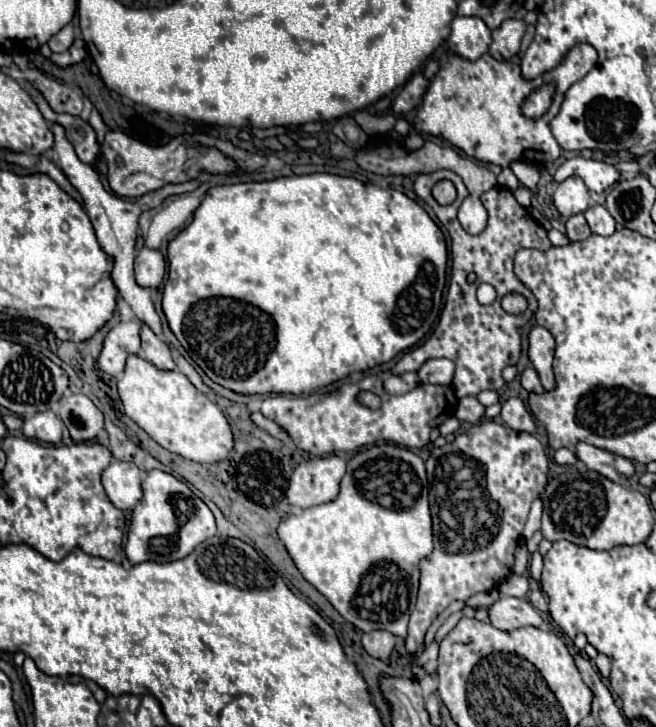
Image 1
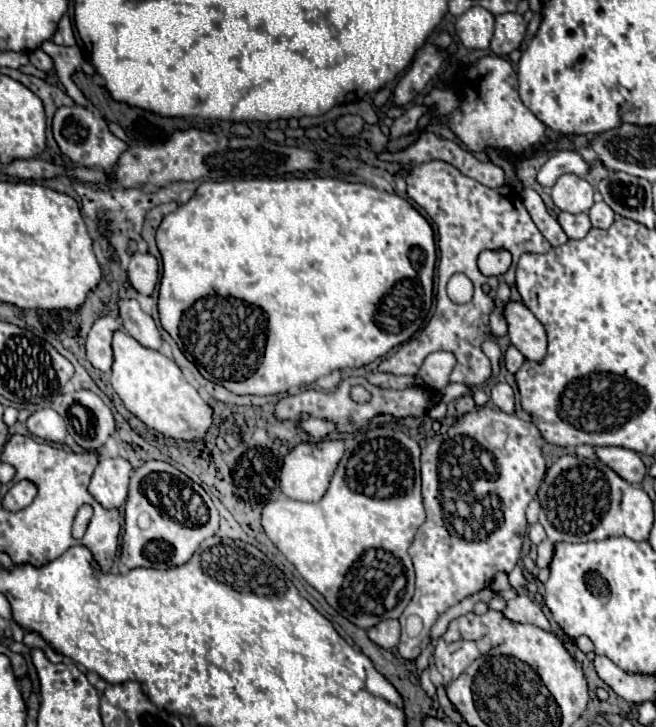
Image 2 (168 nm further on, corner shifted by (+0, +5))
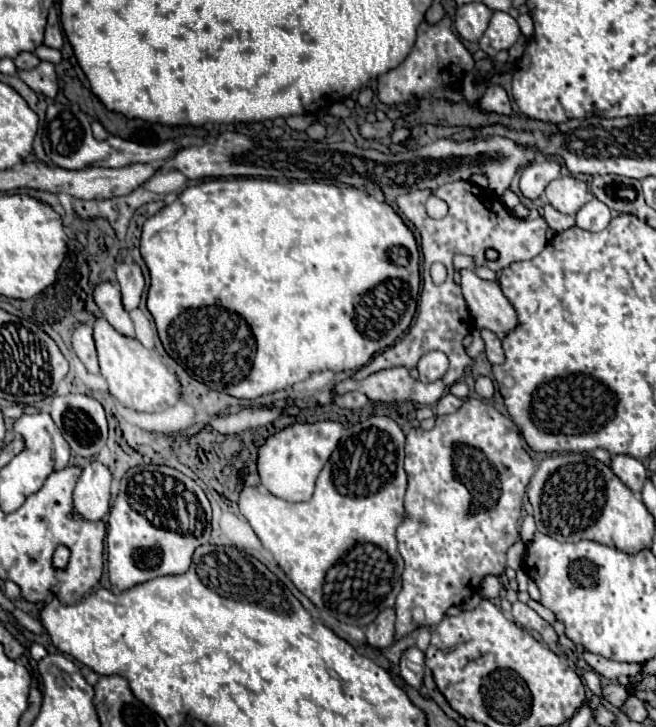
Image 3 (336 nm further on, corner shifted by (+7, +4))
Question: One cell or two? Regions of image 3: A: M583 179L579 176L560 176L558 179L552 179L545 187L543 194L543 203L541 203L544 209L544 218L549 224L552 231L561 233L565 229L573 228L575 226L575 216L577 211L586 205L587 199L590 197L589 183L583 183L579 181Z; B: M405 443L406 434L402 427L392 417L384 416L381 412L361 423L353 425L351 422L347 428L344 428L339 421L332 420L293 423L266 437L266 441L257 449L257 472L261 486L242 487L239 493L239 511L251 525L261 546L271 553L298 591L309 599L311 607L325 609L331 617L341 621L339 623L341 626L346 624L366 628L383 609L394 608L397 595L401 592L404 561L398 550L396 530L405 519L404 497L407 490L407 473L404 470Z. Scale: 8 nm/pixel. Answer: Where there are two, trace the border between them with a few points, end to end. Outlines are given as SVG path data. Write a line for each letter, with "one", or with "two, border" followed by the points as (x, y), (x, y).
A: two, border (544, 201), (550, 202), (559, 211), (573, 216)
B: two, border (344, 428), (330, 456), (316, 476), (313, 492), (307, 500), (284, 500), (260, 486)

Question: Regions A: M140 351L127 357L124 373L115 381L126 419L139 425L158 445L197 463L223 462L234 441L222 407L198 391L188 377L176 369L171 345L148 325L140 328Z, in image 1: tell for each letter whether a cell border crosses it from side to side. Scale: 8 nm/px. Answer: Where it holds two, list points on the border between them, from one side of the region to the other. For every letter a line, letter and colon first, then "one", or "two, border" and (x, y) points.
A: two, border (138, 355), (150, 360), (160, 368), (175, 369)

